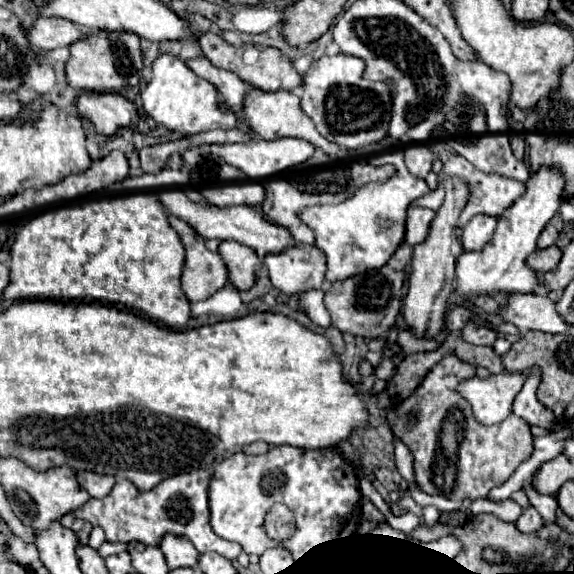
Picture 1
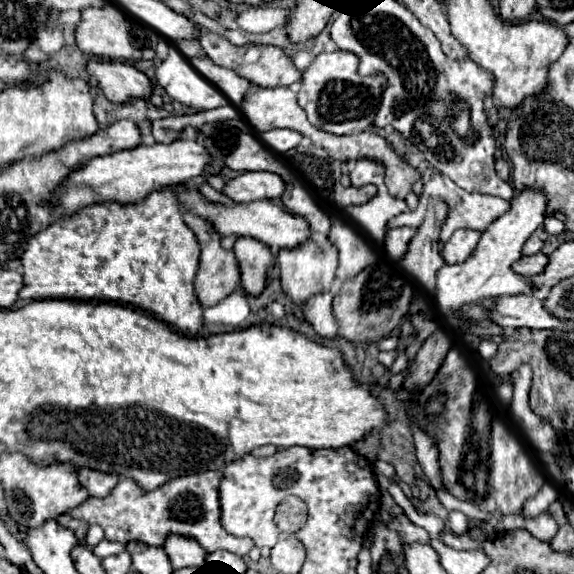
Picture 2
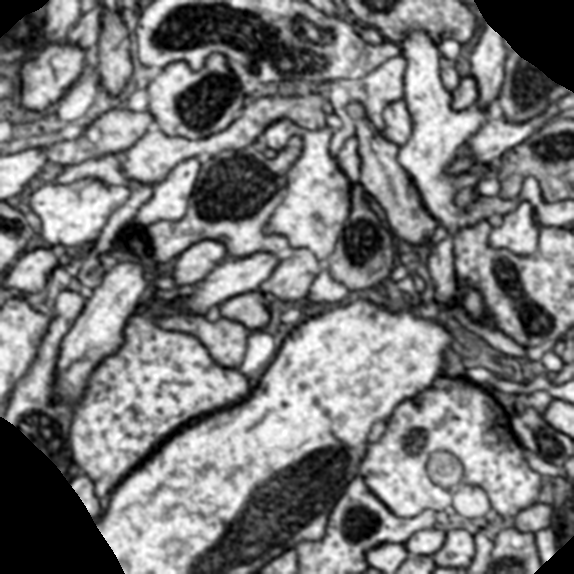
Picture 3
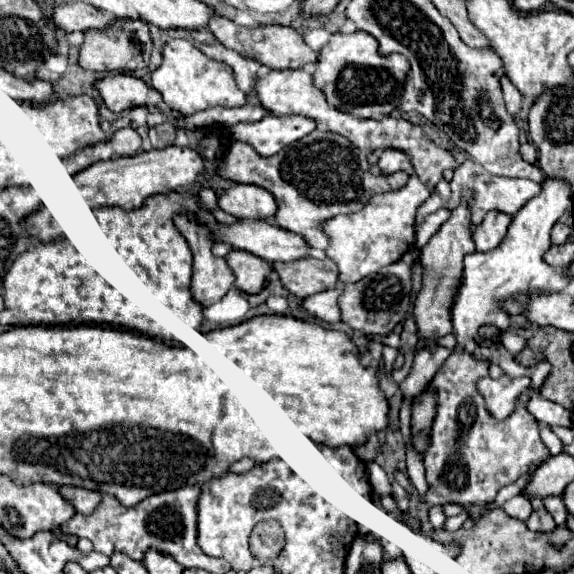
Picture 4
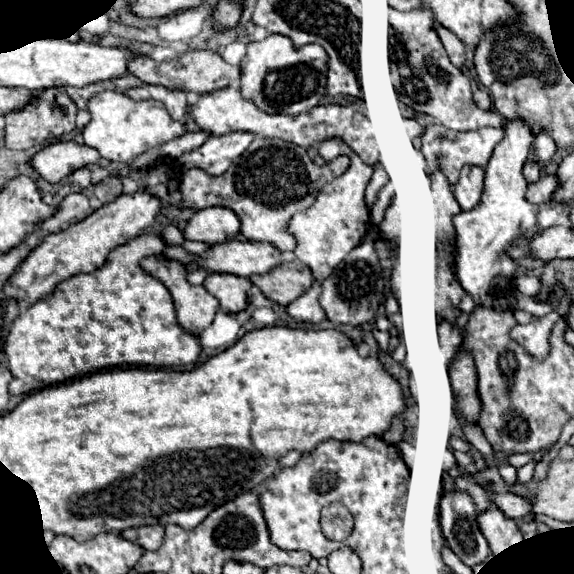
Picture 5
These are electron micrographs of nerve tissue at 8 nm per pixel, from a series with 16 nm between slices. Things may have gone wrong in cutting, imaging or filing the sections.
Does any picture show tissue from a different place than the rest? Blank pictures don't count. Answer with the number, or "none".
none

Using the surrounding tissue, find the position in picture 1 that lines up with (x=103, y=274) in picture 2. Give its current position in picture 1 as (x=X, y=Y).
(x=89, y=270)

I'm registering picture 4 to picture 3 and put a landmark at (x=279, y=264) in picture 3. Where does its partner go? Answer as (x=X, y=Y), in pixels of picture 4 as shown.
(x=304, y=258)

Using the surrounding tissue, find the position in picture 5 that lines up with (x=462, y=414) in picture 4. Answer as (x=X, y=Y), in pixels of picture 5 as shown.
(x=503, y=368)

